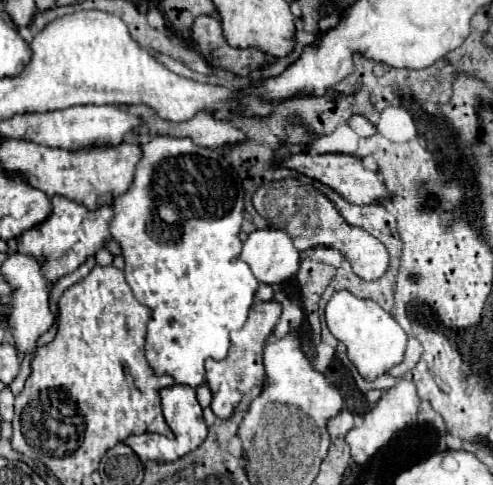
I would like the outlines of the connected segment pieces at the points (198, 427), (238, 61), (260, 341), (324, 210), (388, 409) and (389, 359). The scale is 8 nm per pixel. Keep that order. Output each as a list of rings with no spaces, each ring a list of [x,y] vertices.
[[[172,385],[160,391],[162,413],[164,419],[172,431],[172,437],[162,437],[158,433],[144,433],[144,435],[130,435],[126,443],[132,447],[132,451],[146,463],[146,461],[156,461],[156,463],[166,463],[166,461],[176,461],[182,455],[194,451],[204,439],[206,439],[206,423],[202,419],[202,407],[196,401],[196,393],[192,387],[186,385]]]
[[[210,15],[196,17],[192,23],[192,39],[210,65],[228,69],[236,75],[248,75],[252,69],[266,65],[266,57],[260,49],[230,47],[222,37],[222,27],[216,17]]]
[[[254,301],[244,327],[240,331],[232,331],[228,355],[222,361],[206,361],[206,383],[212,391],[210,407],[218,419],[228,419],[240,405],[244,393],[248,393],[258,385],[264,385],[266,373],[262,365],[262,349],[276,321],[280,319],[280,313],[282,313],[282,307],[276,301]]]
[[[292,177],[264,183],[252,195],[252,205],[274,229],[284,229],[284,233],[292,237],[292,243],[298,251],[306,251],[320,245],[340,249],[342,255],[352,263],[354,273],[364,281],[380,279],[390,267],[390,253],[386,245],[374,235],[370,235],[366,229],[348,225],[338,213],[338,209],[332,205],[332,201],[320,191],[316,191],[312,183],[304,185]]]
[[[400,379],[392,389],[384,391],[384,395],[380,397],[380,401],[376,403],[376,407],[364,415],[364,421],[350,429],[348,435],[346,435],[346,443],[350,447],[350,455],[356,463],[364,465],[380,447],[384,447],[392,435],[408,425],[412,425],[412,421],[416,421],[416,415],[418,415],[418,407],[420,407],[420,399],[416,395],[416,385],[412,381],[406,381],[406,379]]]
[[[338,291],[328,301],[324,317],[330,333],[346,345],[350,361],[366,381],[374,381],[376,377],[384,375],[390,367],[398,365],[404,359],[408,341],[404,329],[388,311],[384,311],[372,299],[360,299],[354,297],[350,291]]]

